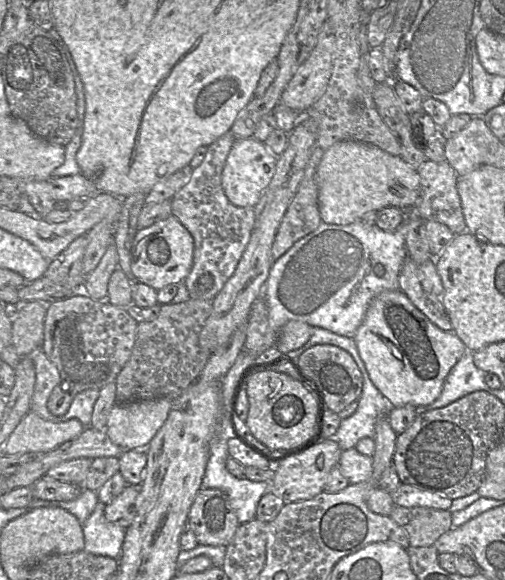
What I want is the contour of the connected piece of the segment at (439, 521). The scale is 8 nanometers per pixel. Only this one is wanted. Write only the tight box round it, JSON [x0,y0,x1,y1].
[389,505,452,547]

